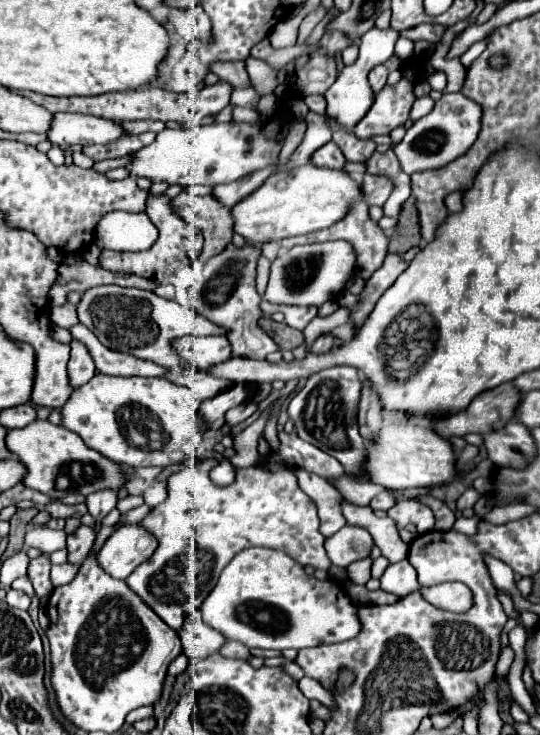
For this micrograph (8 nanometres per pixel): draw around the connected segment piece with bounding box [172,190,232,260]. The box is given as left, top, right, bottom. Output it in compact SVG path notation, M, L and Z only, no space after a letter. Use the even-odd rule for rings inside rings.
M184 190L174 198L172 206L186 222L202 230L202 260L208 260L214 254L220 254L220 250L226 250L228 242L232 240L232 216L230 210L222 206L222 202L218 202L212 194L190 196Z

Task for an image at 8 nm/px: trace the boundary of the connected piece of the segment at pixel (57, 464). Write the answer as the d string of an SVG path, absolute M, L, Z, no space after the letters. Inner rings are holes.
M34 420L24 428L8 430L6 434L6 448L26 466L26 474L20 484L26 488L34 488L52 500L62 500L66 494L92 494L102 488L116 488L120 490L124 484L122 466L104 458L96 450L88 448L78 434L54 426L48 420Z

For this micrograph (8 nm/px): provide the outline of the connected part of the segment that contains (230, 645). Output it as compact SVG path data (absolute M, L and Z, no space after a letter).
M228 640L228 642L220 648L220 654L226 656L226 658L242 658L242 660L246 660L246 658L250 656L248 648L242 646L240 642L234 642L234 640Z

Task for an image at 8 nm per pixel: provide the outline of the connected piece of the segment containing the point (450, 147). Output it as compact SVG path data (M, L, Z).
M460 92L444 94L434 104L432 112L416 120L410 128L406 128L404 140L392 148L400 162L400 168L406 174L414 174L414 172L446 166L448 162L452 162L472 146L472 142L480 132L480 116L482 116L482 108L464 94Z

